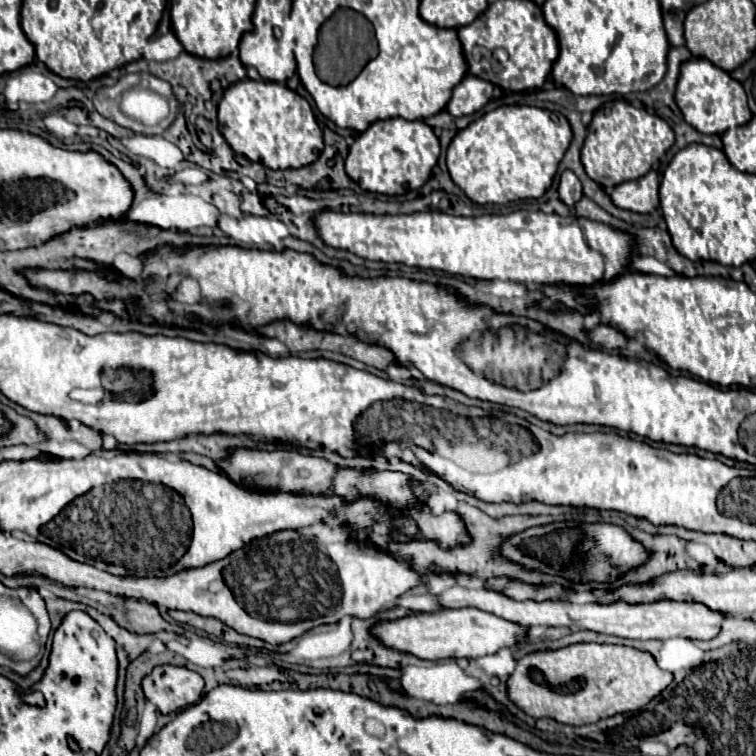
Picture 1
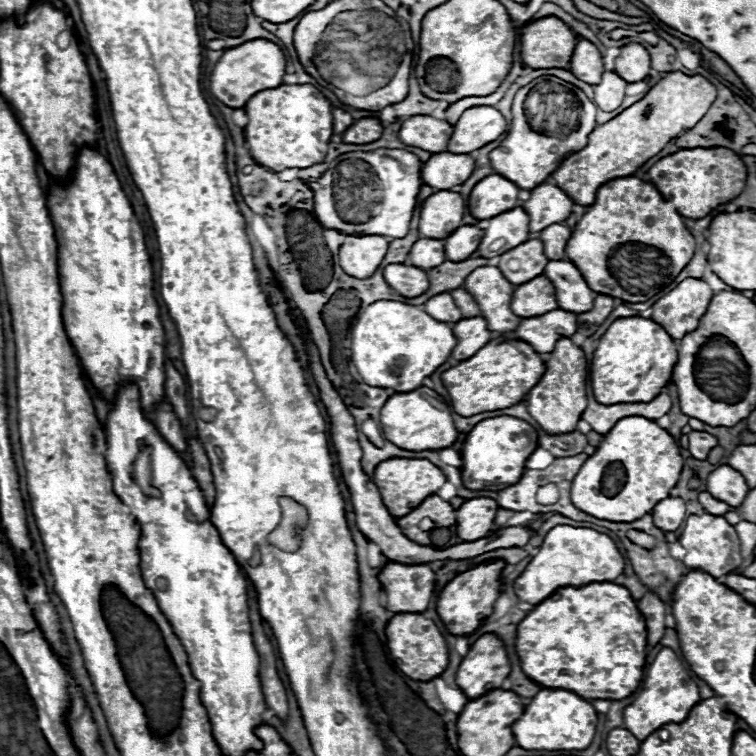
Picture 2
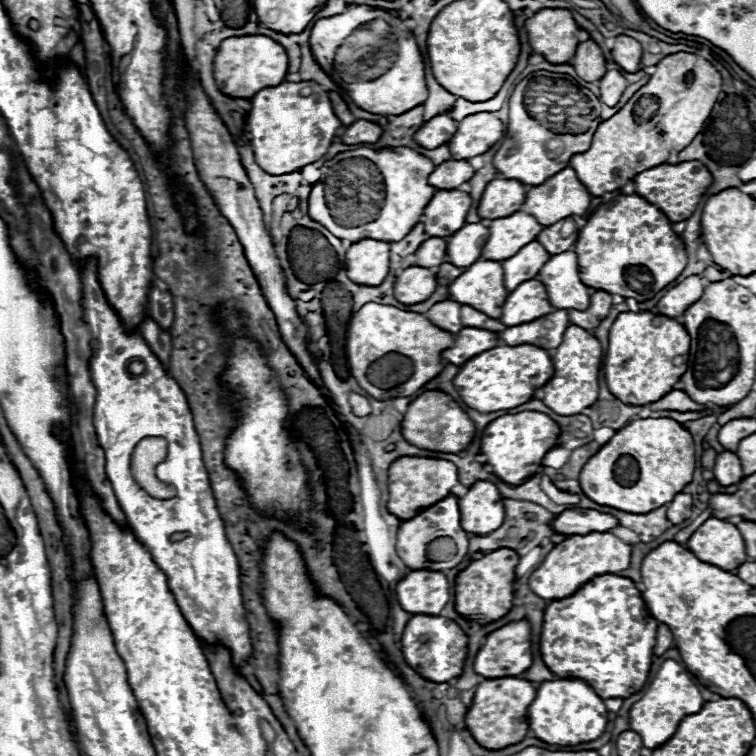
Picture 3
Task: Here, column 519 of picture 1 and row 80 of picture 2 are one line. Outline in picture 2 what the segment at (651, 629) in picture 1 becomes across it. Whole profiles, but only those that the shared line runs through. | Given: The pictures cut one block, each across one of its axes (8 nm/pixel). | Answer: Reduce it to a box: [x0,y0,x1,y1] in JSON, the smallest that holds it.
[594,72,626,112]

